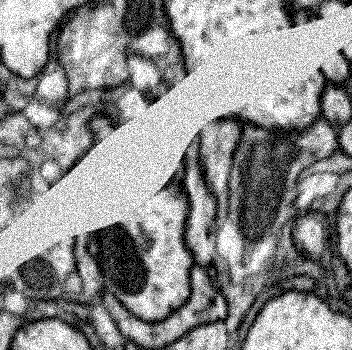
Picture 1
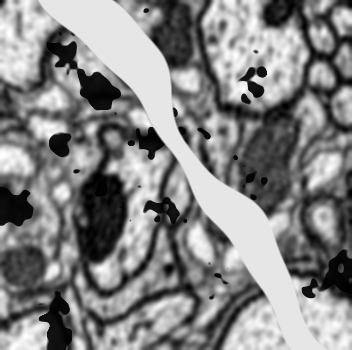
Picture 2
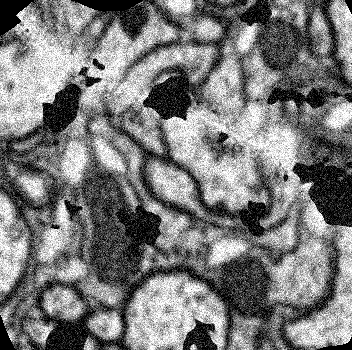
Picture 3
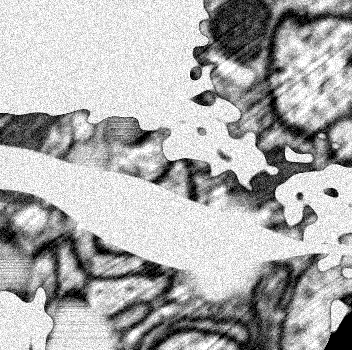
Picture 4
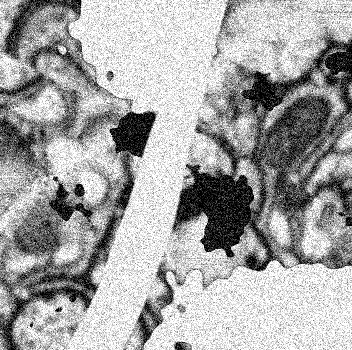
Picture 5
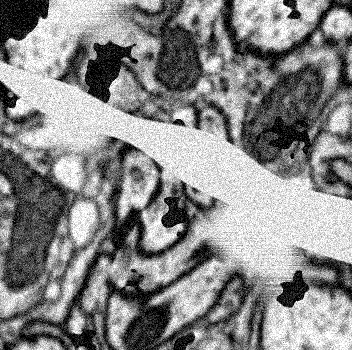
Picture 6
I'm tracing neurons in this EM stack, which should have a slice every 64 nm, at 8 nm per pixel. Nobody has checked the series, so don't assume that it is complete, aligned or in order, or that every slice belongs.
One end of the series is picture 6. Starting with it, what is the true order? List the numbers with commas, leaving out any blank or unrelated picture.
6, 5, 4, 3, 2, 1

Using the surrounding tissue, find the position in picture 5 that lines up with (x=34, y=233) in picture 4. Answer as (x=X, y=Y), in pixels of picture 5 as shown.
(x=74, y=262)

